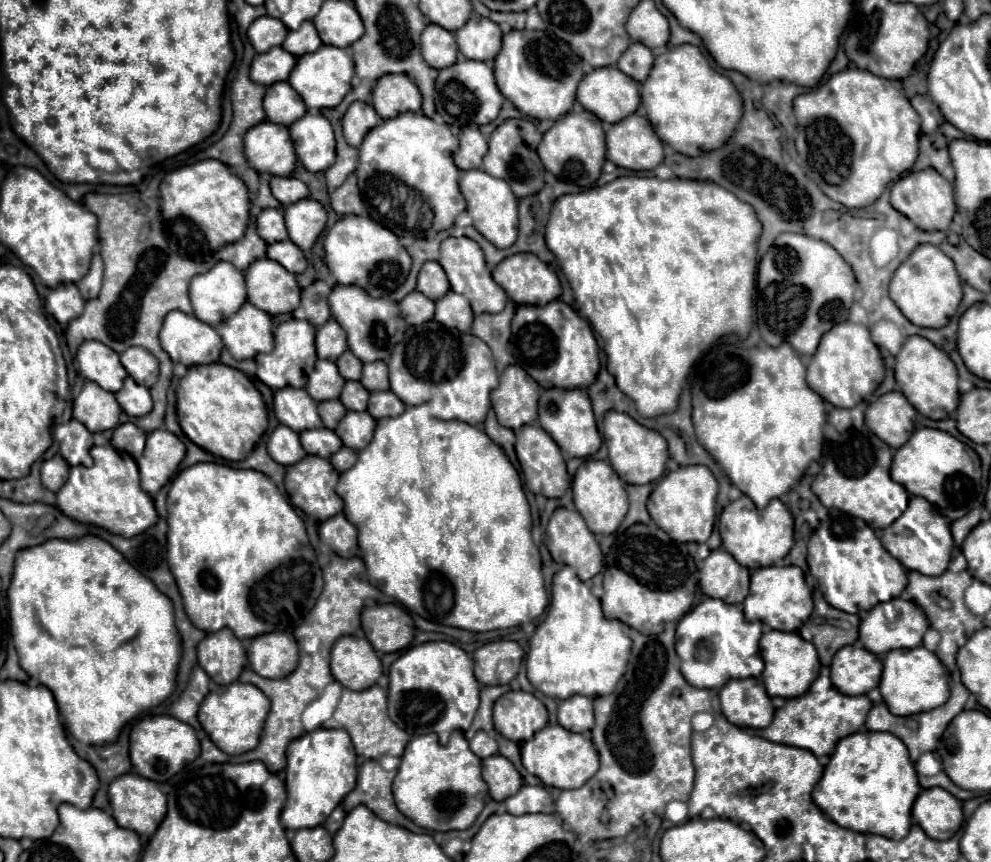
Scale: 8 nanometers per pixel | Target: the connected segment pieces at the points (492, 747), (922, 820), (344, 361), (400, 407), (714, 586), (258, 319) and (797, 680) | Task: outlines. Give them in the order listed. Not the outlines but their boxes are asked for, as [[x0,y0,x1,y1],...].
[[470,732,498,758],[912,788,962,840],[336,350,362,380],[368,392,404,420],[700,548,750,604],[216,302,274,360],[760,630,820,698]]

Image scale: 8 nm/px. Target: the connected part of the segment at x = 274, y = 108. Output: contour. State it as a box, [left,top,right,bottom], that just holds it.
[264,82,306,124]

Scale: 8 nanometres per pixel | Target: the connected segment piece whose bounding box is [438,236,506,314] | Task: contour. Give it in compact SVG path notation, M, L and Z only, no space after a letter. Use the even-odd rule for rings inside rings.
M462 236L462 238L446 238L442 242L442 248L440 248L440 264L450 280L450 286L454 292L466 296L470 300L470 306L474 310L474 314L482 314L482 312L490 312L490 314L496 314L496 312L502 312L504 306L506 306L506 292L492 280L492 274L484 262L484 252L482 248Z

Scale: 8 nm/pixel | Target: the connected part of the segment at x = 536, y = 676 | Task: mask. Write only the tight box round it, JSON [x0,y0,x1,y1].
[526,566,632,700]

